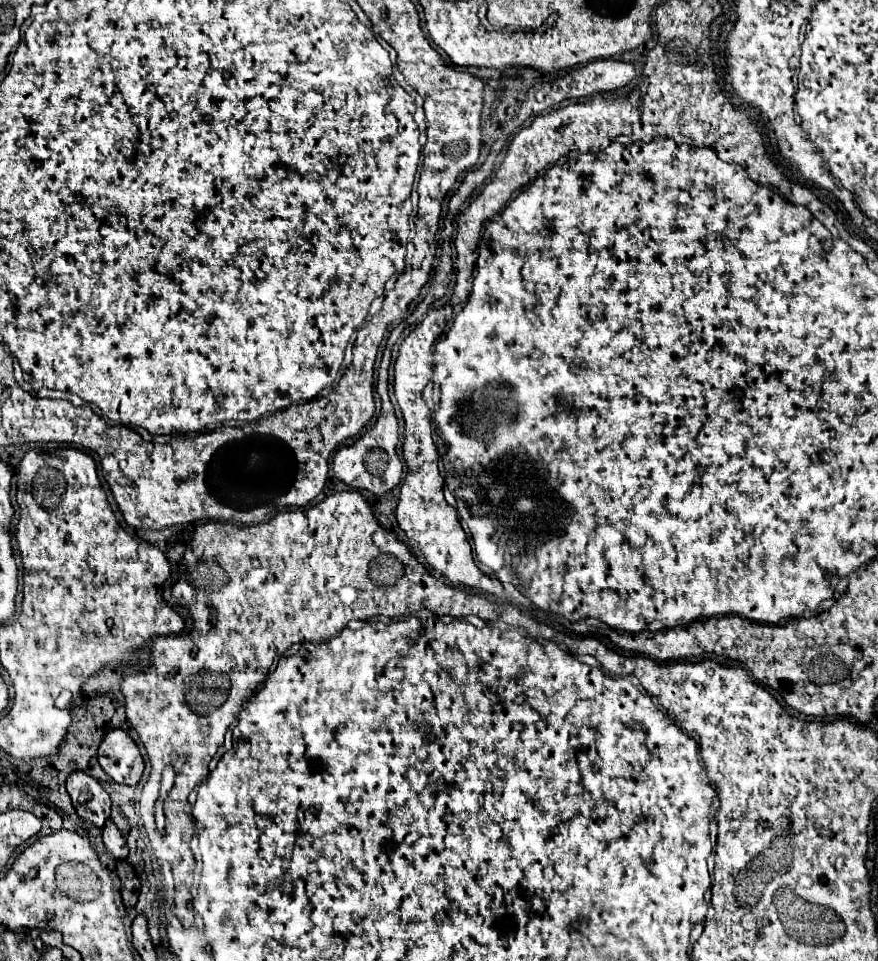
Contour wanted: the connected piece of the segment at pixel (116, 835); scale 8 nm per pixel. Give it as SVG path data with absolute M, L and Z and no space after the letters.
M107 823L103 827L103 843L107 847L107 853L113 857L113 859L125 859L127 853L129 853L129 847L123 839L123 835L119 833L119 829L115 827L115 823Z

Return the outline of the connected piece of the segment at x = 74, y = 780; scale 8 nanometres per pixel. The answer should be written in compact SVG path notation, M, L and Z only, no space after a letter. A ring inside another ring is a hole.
M75 771L67 779L67 791L77 815L83 821L93 823L95 827L103 827L107 823L111 799L109 793L99 785L99 781L85 775L83 771Z

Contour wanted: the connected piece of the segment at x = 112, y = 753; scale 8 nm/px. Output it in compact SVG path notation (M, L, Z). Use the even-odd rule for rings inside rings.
M123 729L105 735L99 747L99 765L117 783L137 785L143 773L143 757L133 739Z

